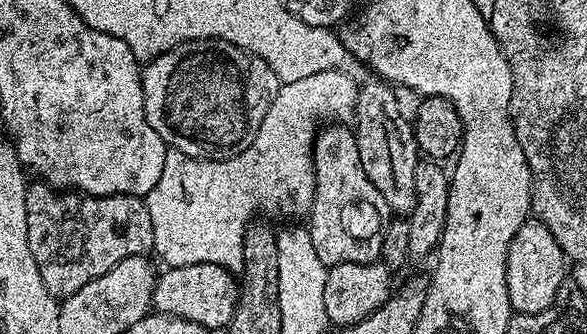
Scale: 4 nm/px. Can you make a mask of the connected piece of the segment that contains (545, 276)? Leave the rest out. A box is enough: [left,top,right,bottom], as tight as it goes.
[506,216,566,314]

